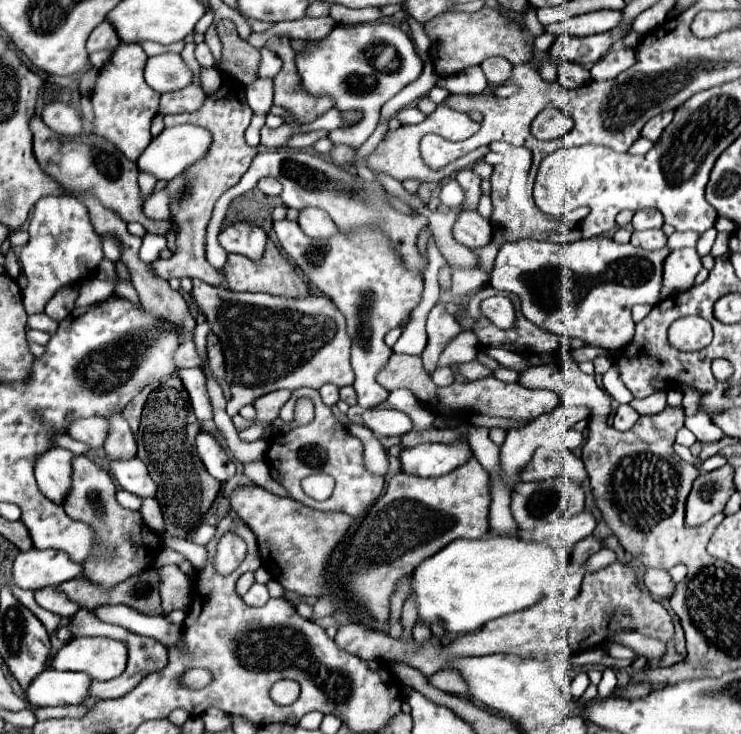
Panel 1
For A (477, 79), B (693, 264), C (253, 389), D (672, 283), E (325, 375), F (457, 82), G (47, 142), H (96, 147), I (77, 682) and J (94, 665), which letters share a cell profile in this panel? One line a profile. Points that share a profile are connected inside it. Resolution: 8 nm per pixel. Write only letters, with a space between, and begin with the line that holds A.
A F
B D
C E
G H
I
J

